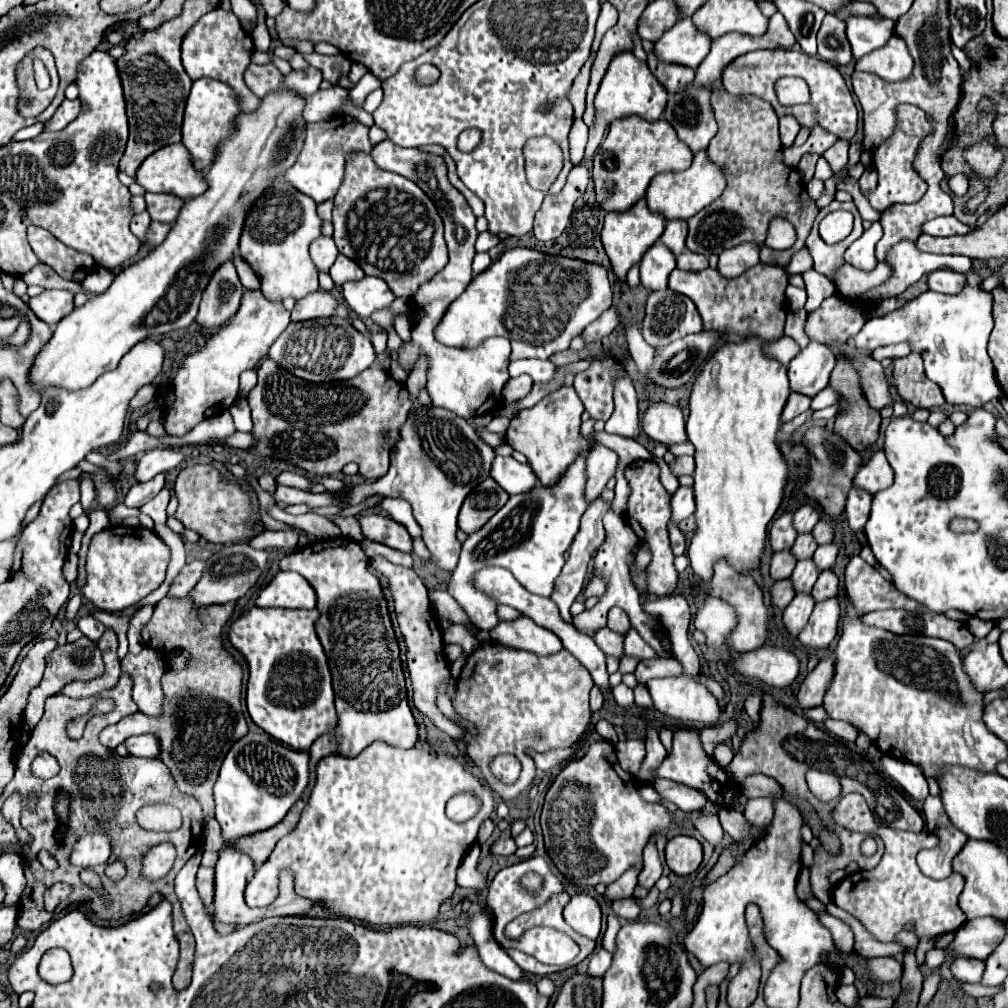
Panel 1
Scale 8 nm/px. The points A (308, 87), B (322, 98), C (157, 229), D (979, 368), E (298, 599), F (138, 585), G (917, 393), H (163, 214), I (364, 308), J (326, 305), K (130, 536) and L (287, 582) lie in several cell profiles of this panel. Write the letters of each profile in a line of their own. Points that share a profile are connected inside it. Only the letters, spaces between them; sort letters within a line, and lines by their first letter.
A
B
C
D
E L
F K
G
H
I
J

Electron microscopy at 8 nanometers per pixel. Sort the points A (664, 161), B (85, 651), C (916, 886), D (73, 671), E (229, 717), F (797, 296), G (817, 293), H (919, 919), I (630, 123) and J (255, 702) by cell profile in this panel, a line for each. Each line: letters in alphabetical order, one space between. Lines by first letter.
A I
B D
C H
E
F
G
J

